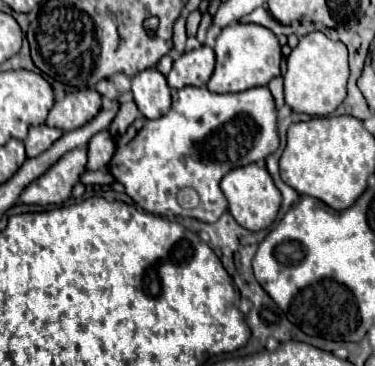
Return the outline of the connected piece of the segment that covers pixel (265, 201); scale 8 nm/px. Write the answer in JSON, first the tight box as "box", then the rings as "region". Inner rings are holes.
{"box":[221,164,281,232],"region":[[[247,164],[241,168],[231,170],[229,174],[223,176],[221,180],[221,190],[229,200],[229,212],[231,216],[247,230],[257,232],[263,228],[269,228],[279,212],[281,206],[281,192],[273,184],[269,172],[257,164]]]}

